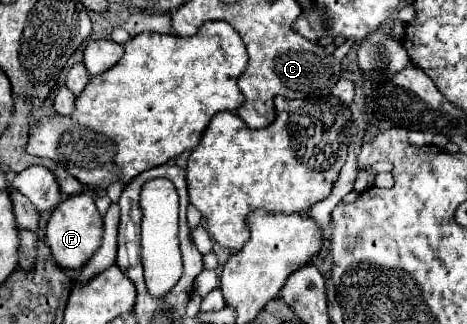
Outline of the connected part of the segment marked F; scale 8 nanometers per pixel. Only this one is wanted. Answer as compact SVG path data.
M77 193L61 201L51 213L45 227L45 239L51 249L51 257L61 269L83 267L95 253L95 249L101 245L101 233L103 233L103 217L95 207L93 197L87 193Z

